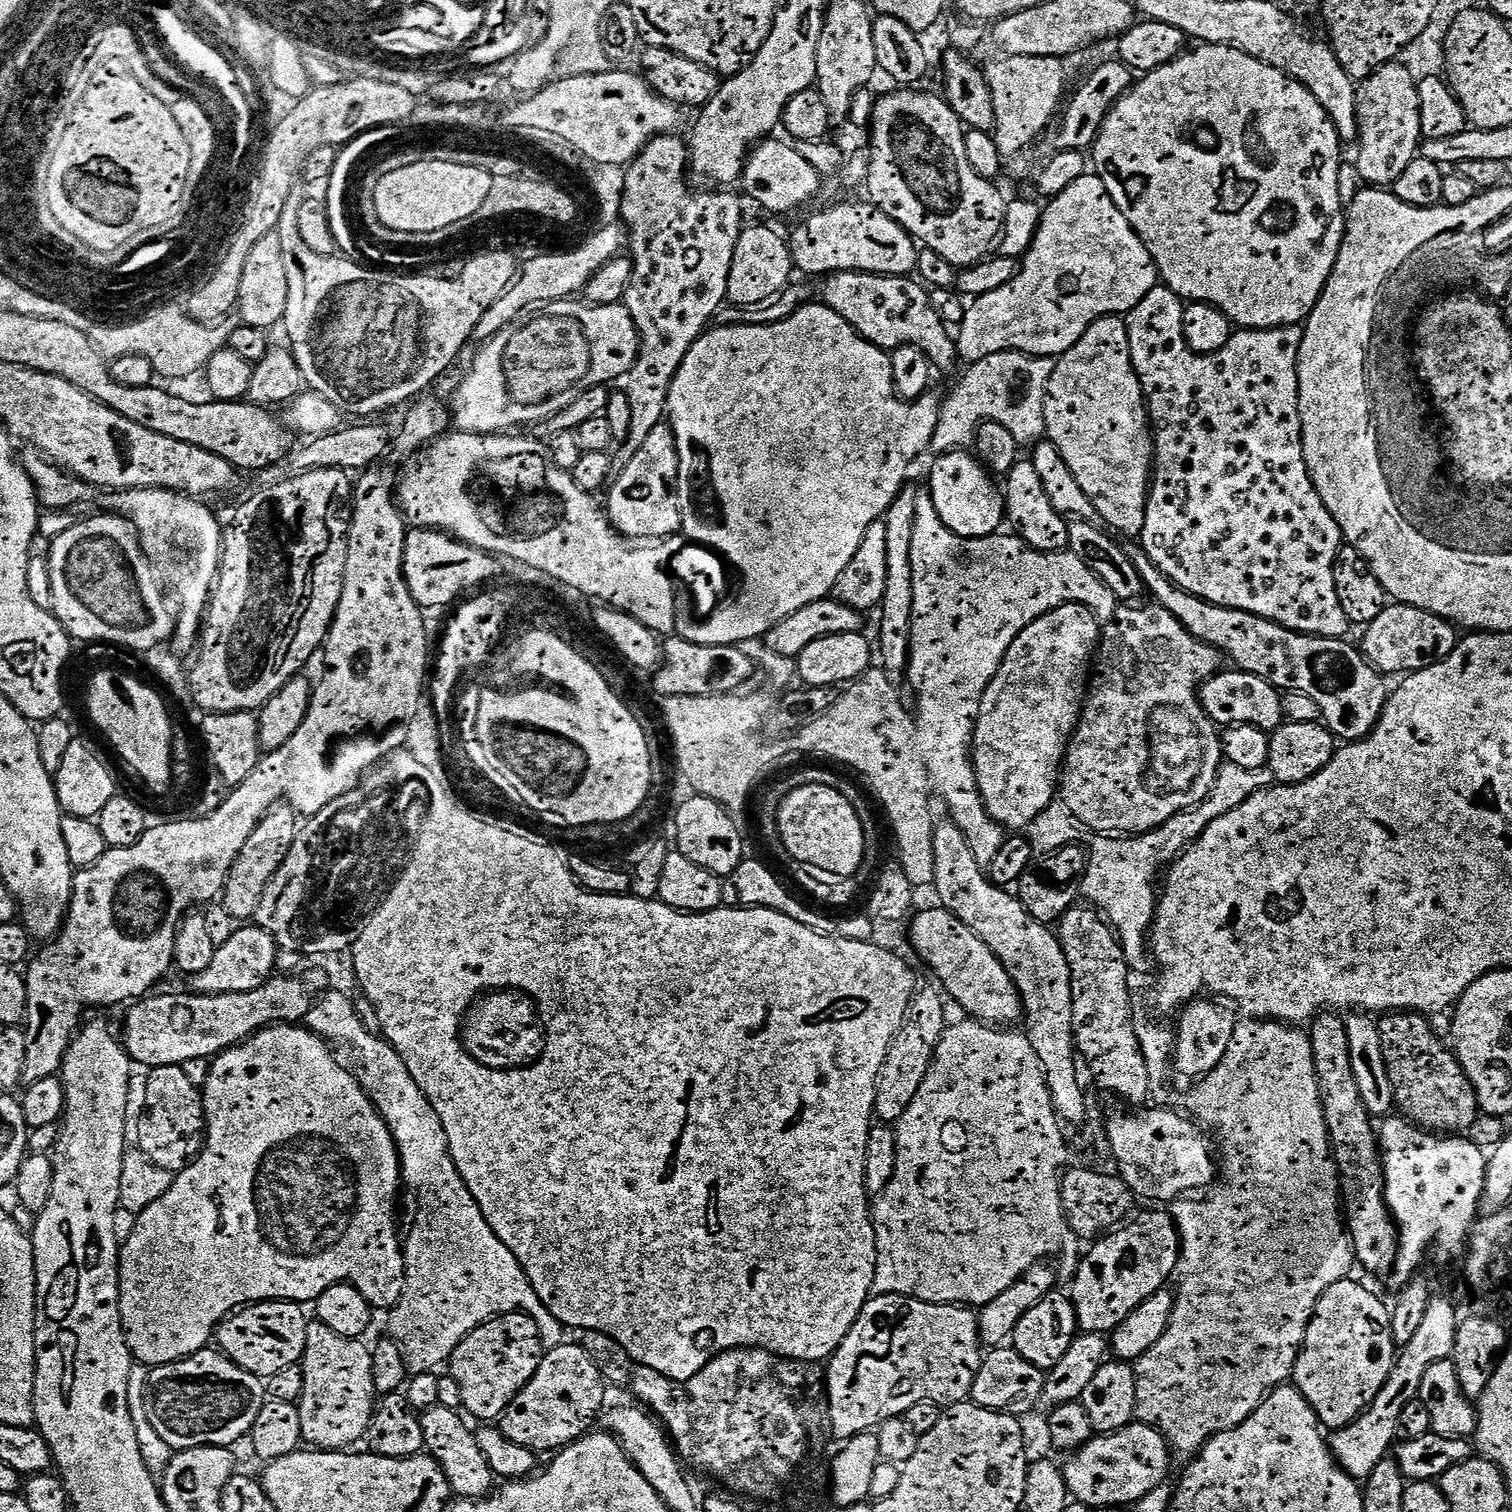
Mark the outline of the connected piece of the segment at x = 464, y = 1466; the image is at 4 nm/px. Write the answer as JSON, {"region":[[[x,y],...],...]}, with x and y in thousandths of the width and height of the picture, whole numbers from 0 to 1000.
{"region":[[[290,930],[280,935],[278,940],[280,957],[293,969],[294,974],[302,990],[308,992],[319,992],[321,989],[325,989],[329,983],[329,977],[326,974],[324,967],[321,967],[321,962],[319,962],[319,958],[316,956],[314,946],[312,944],[310,945],[310,942],[306,937],[304,934]]]}

